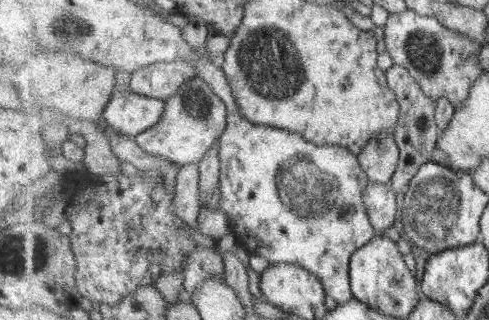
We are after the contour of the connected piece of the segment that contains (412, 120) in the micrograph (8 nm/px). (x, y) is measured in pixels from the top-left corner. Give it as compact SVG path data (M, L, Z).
M394 64L387 69L387 81L396 91L397 99L400 101L400 120L395 129L395 138L400 149L400 160L398 168L390 186L395 193L402 193L404 188L411 185L414 176L420 171L420 167L432 160L434 150L437 148L440 132L436 120L437 103L430 96L424 93L418 81L411 75L411 72L403 66Z

